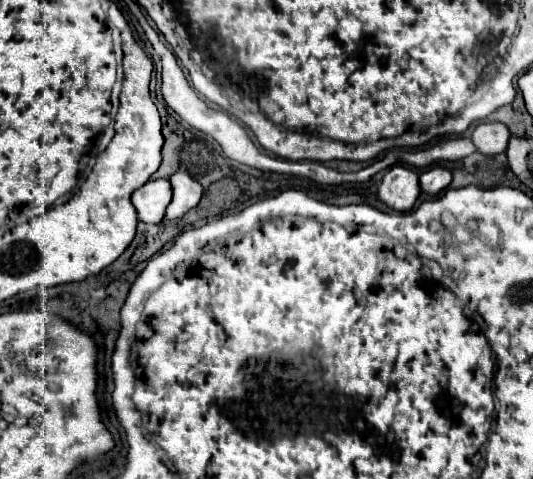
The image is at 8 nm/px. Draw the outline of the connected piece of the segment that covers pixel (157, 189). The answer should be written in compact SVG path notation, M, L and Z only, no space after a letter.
M166 178L148 180L142 188L138 188L132 194L132 204L136 206L138 220L146 224L158 224L164 218L170 200L172 200L172 184Z

